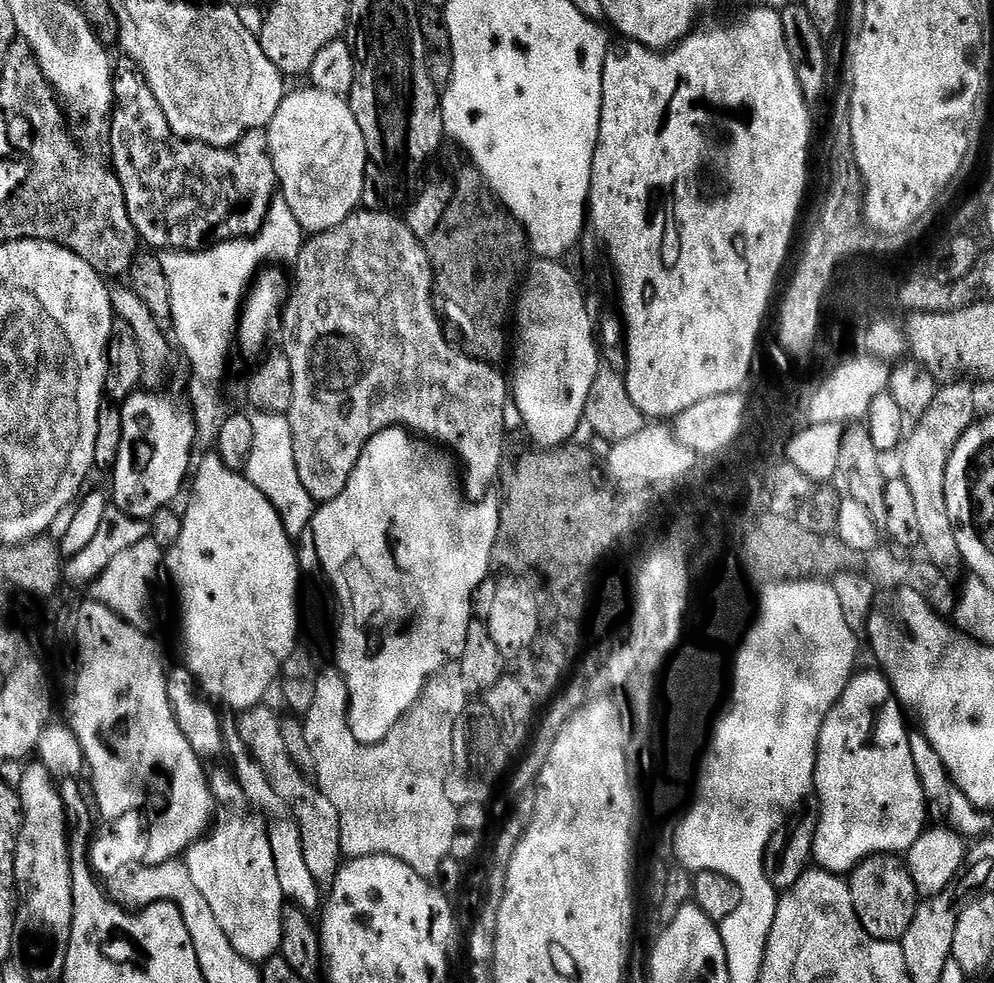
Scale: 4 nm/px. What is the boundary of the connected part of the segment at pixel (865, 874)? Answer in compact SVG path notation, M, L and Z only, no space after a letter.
M896 854L871 856L852 869L850 883L856 913L866 931L875 940L903 941L922 903L922 893L916 889L907 863Z

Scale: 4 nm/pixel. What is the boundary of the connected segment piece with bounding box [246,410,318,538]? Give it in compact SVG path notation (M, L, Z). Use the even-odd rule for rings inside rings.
M260 410L257 413L253 424L255 432L253 452L246 467L247 478L252 483L260 485L267 493L272 504L282 515L289 535L299 538L303 532L305 535L309 531L318 503L312 497L302 475L302 464L297 459L292 424L288 420L289 417L284 414L273 414L267 410Z

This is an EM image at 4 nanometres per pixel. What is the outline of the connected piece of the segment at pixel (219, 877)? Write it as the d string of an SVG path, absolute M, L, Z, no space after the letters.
M236 812L233 816L222 817L217 828L215 825L207 835L188 849L186 863L188 871L192 874L192 881L212 907L212 913L218 918L224 932L232 939L232 945L237 948L241 956L253 962L267 962L281 951L286 917L286 907L284 908L286 893L280 885L280 876L276 872L273 837L268 837L268 828L264 825L265 817L255 815Z

